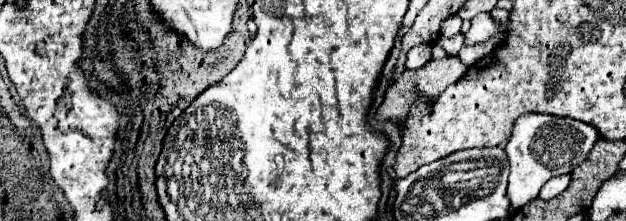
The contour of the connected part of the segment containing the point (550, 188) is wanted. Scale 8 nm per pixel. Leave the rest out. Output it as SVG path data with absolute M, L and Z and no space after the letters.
M564 175L564 177L554 177L554 179L550 179L544 187L542 187L542 191L540 191L540 197L542 199L552 199L552 197L556 197L556 195L560 195L568 185L570 185L570 175Z

